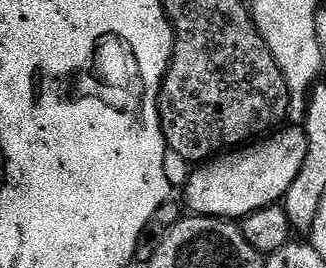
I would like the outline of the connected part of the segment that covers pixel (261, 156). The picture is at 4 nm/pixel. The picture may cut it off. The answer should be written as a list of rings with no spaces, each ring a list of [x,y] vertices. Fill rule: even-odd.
[[[279,128],[245,147],[227,151],[199,164],[184,186],[185,208],[199,217],[241,219],[252,211],[279,204],[285,198],[288,187],[292,187],[292,179],[300,175],[300,167],[304,165],[304,155],[308,151],[305,128],[286,128]]]

